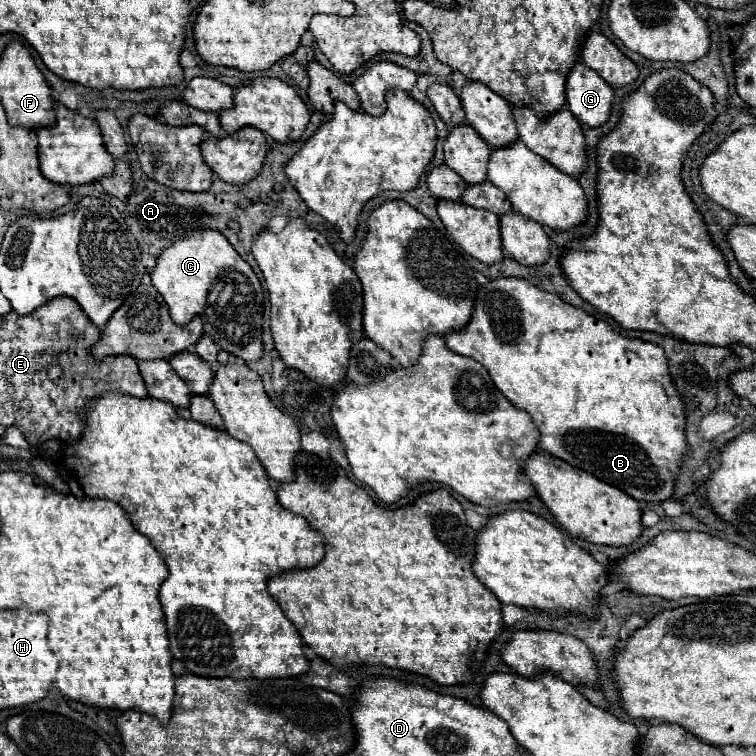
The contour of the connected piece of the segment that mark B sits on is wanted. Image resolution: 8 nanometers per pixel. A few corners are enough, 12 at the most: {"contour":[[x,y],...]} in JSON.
{"contour":[[523,278],[447,334],[543,452],[639,502],[689,454],[667,356]]}

